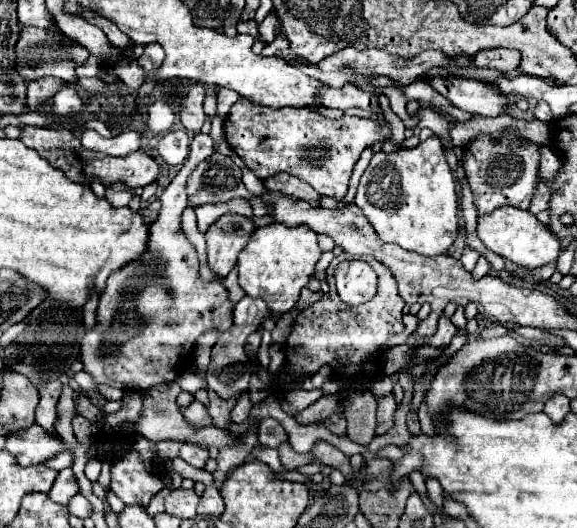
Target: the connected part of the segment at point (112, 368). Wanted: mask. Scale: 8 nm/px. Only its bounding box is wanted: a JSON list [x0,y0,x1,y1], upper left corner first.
[83,133,233,391]

